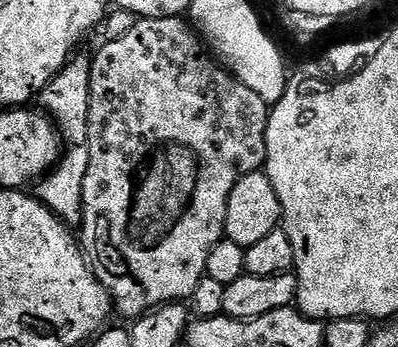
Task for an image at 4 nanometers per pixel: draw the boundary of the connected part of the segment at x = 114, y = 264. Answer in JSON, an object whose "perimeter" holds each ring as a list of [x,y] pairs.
{"perimeter":[[[164,17],[139,19],[123,39],[105,41],[97,54],[92,54],[89,66],[89,106],[87,107],[87,139],[89,140],[89,162],[87,179],[83,179],[83,228],[79,241],[83,252],[93,270],[97,282],[105,288],[112,308],[117,309],[128,319],[136,319],[161,305],[184,302],[199,287],[204,279],[207,267],[207,255],[211,247],[225,237],[225,220],[227,219],[227,199],[235,191],[235,183],[243,175],[258,172],[265,164],[267,155],[267,123],[271,112],[270,102],[259,99],[251,87],[237,80],[228,69],[222,67],[207,52],[200,36],[192,24],[181,17]]]}

